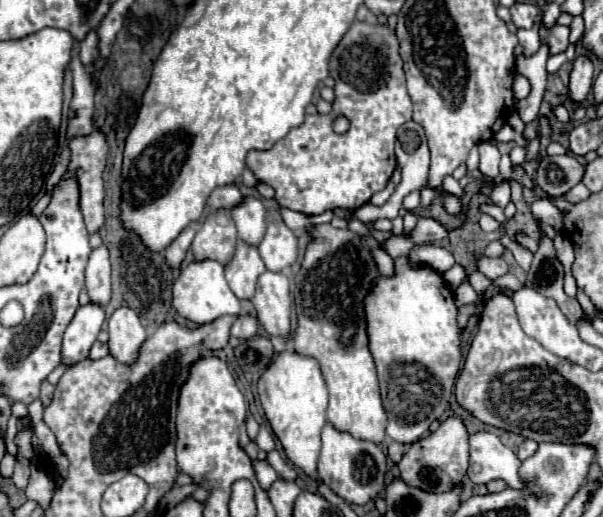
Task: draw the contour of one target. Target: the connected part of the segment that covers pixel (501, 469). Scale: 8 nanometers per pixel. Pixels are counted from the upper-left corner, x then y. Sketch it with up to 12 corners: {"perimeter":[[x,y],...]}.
{"perimeter":[[469,433],[467,477],[525,487],[521,461],[493,433]]}

